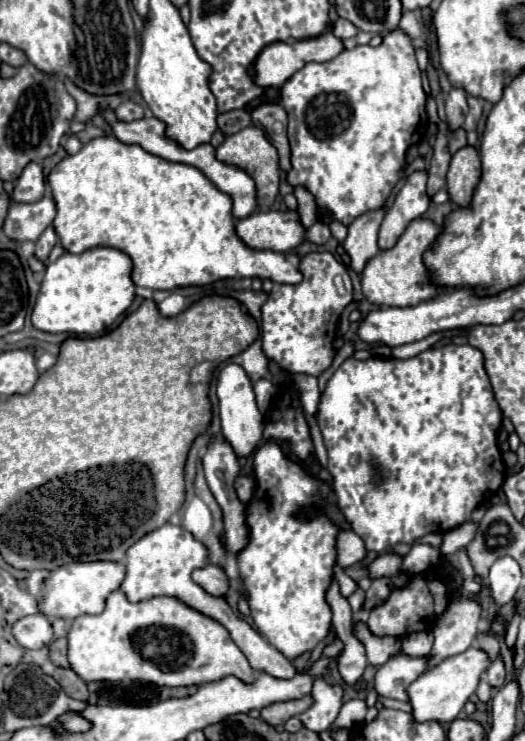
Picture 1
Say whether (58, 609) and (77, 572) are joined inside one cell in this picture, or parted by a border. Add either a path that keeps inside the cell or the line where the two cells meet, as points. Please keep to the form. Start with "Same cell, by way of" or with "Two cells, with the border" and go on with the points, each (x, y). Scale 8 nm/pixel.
Same cell, by way of (66, 593)

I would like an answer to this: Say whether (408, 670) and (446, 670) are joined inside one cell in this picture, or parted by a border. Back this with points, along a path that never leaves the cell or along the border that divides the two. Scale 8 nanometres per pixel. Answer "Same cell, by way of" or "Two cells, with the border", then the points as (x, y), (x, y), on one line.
Two cells, with the border (406, 700), (405, 689), (419, 675), (422, 675), (430, 668)

